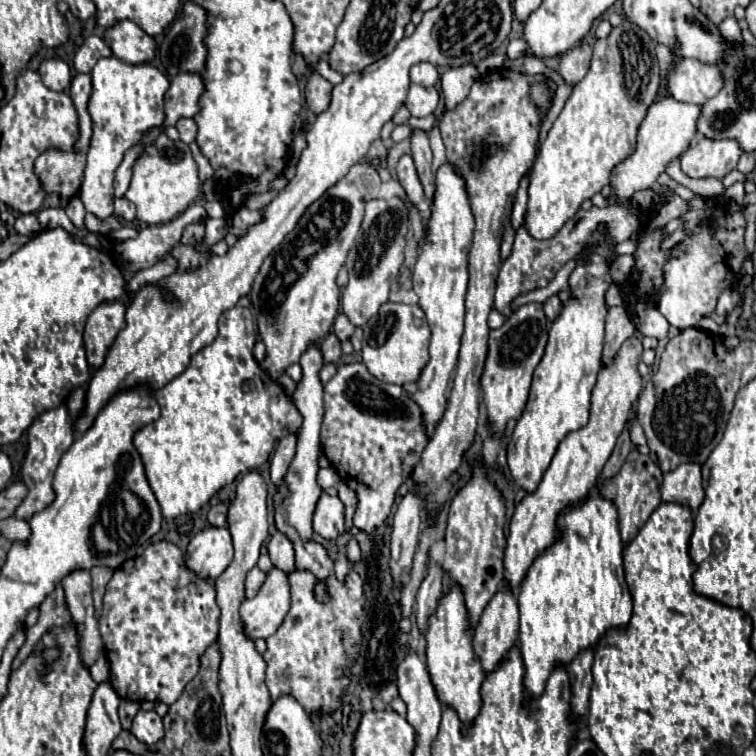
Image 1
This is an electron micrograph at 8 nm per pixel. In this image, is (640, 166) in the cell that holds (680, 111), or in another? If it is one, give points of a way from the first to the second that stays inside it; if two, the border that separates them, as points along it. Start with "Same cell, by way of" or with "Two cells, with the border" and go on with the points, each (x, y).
Same cell, by way of (667, 140)

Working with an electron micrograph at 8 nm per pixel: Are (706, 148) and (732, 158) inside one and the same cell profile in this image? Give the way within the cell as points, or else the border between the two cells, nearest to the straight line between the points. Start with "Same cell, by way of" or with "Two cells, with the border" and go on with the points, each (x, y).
Same cell, by way of (723, 160)

